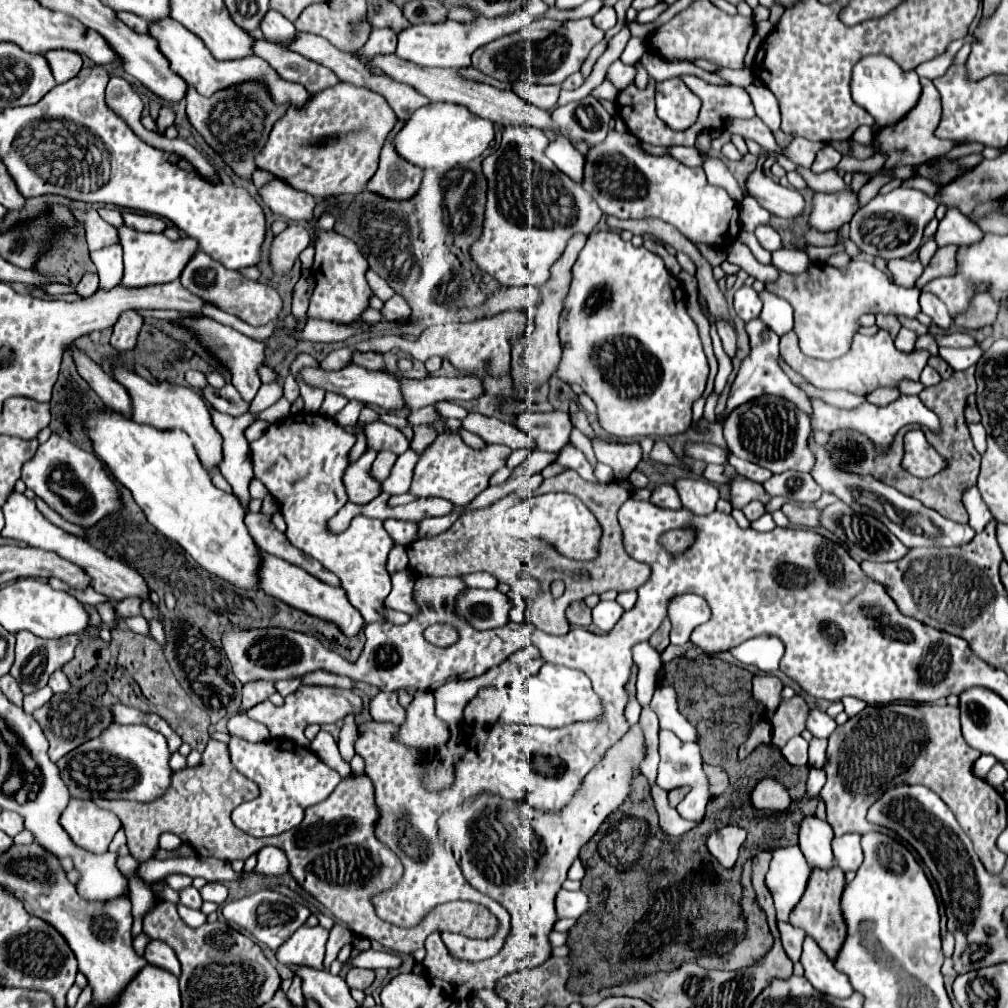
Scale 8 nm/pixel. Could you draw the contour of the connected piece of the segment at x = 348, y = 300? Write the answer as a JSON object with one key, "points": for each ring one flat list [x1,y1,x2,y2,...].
{"points":[[334,230,322,232,316,244,316,258,312,264,312,276,316,286,310,298,308,316,338,326,360,320,362,312,370,306,370,298,372,298,372,290,366,282,366,272,368,272,368,260,360,254,360,250,350,238,344,238]]}

